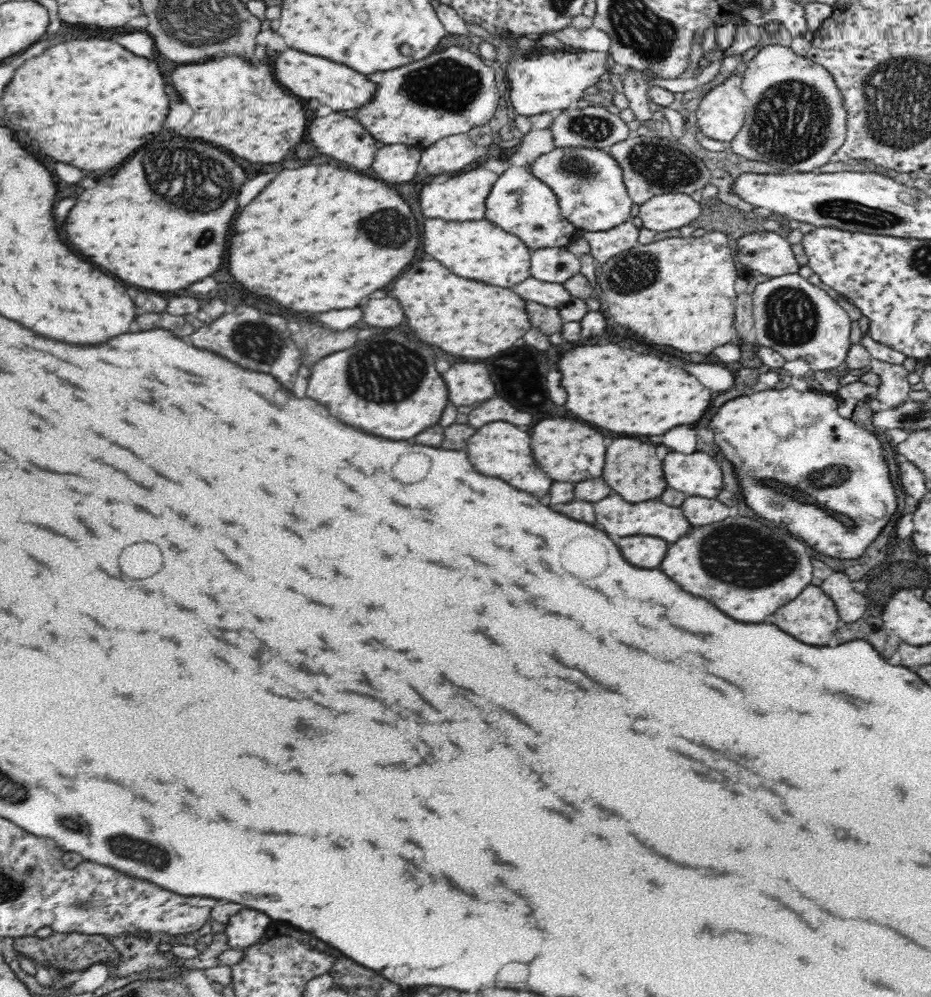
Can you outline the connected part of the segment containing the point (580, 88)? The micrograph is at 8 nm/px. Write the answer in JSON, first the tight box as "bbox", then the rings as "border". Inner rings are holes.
{"bbox":[504,49,609,116],"border":[[[583,49],[578,54],[567,52],[542,53],[538,50],[536,56],[527,56],[526,53],[522,59],[513,58],[504,69],[505,79],[510,82],[510,102],[512,110],[522,116],[536,116],[542,113],[553,113],[566,110],[573,107],[580,99],[582,94],[587,95],[589,86],[594,86],[600,82],[600,76],[609,71],[608,52]]]}

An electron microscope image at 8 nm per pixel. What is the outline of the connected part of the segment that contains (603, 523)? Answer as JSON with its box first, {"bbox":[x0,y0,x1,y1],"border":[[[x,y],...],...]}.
{"bbox":[594,494,690,542],"border":[[[618,494],[608,496],[600,502],[594,504],[596,510],[596,524],[606,532],[606,534],[616,534],[616,536],[658,536],[666,542],[676,542],[690,530],[690,522],[682,514],[680,508],[672,508],[662,504],[660,500],[650,500],[650,502],[640,502],[640,504],[630,504],[624,502]]]}

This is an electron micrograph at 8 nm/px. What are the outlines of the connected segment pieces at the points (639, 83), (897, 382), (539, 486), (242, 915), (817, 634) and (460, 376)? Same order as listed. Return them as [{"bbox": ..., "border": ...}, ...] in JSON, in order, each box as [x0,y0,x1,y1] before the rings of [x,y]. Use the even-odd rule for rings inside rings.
[{"bbox":[623,68,655,123],"border":[[[629,68],[626,76],[623,78],[623,93],[629,100],[629,107],[634,112],[636,119],[641,123],[652,118],[652,113],[648,108],[648,89],[650,88],[650,80],[655,78],[654,75],[646,71],[638,71]]]},{"bbox":[870,358,912,408],"border":[[[876,358],[870,362],[871,374],[877,375],[881,381],[878,387],[877,399],[884,402],[888,408],[898,408],[908,400],[908,393],[912,391],[908,383],[908,370],[903,365],[889,364]]]},{"bbox":[466,422,552,498],"border":[[[492,422],[488,426],[482,426],[474,436],[468,438],[466,452],[478,472],[504,478],[508,484],[516,486],[518,490],[524,490],[534,494],[536,498],[542,498],[544,494],[548,494],[552,480],[534,464],[530,438],[532,438],[532,430],[520,430],[520,426],[512,426],[508,422]]]},{"bbox":[225,908,272,951],"border":[[[245,908],[228,920],[225,929],[228,945],[230,948],[239,948],[244,951],[266,936],[266,930],[269,930],[272,925],[266,914]]]},{"bbox":[764,586,842,646],"border":[[[808,586],[794,602],[788,602],[780,610],[776,610],[776,614],[768,616],[764,622],[776,624],[780,630],[788,632],[796,640],[810,644],[810,646],[828,646],[830,636],[842,626],[842,620],[834,608],[834,602],[816,586]]]},{"bbox":[442,362,494,406],"border":[[[472,362],[454,364],[442,376],[450,392],[450,402],[456,406],[484,402],[494,396],[494,384],[484,364],[472,364]]]}]

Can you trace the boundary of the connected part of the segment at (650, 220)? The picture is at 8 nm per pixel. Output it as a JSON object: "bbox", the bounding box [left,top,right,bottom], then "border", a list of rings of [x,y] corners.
{"bbox":[639,193,701,232],"border":[[[660,193],[639,206],[643,227],[654,232],[680,229],[701,214],[700,203],[684,193]]]}

